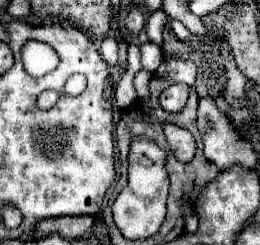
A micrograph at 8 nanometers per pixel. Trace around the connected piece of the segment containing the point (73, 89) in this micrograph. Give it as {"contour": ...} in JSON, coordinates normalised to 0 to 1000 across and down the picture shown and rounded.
{"contour":[[[288,302],[254,335],[246,371],[262,388],[300,392],[327,367],[331,347],[331,318],[312,302]]]}

